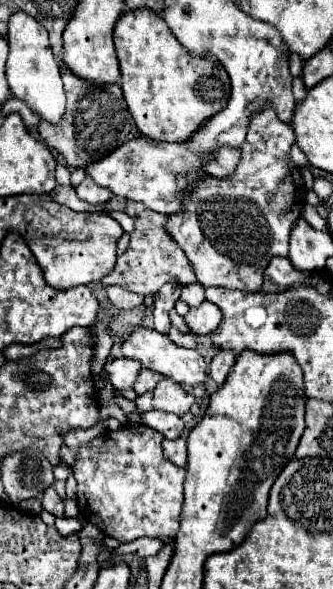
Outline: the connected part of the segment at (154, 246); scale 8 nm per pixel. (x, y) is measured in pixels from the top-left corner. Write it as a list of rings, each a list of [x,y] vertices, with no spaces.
[[[127,201],[125,213],[135,219],[135,231],[131,233],[129,247],[123,255],[117,257],[115,269],[101,279],[101,283],[107,285],[119,285],[127,291],[133,291],[137,295],[155,295],[165,283],[175,281],[179,285],[191,285],[197,283],[197,277],[193,275],[193,267],[189,267],[189,259],[185,259],[185,253],[177,243],[173,243],[173,237],[167,233],[167,217],[161,213],[155,213],[147,209],[143,203]]]

